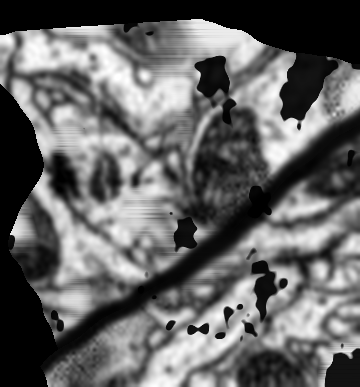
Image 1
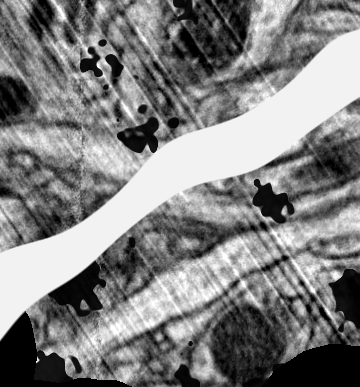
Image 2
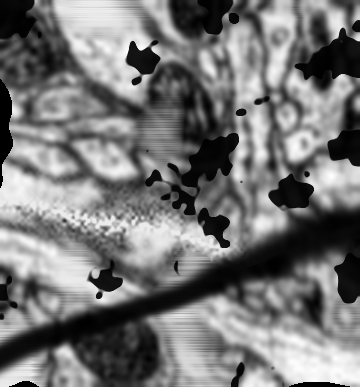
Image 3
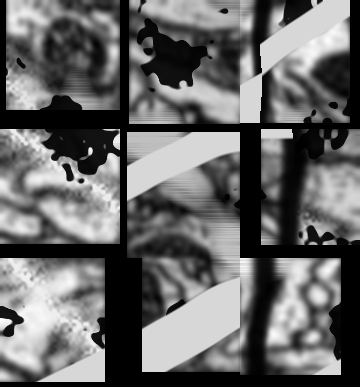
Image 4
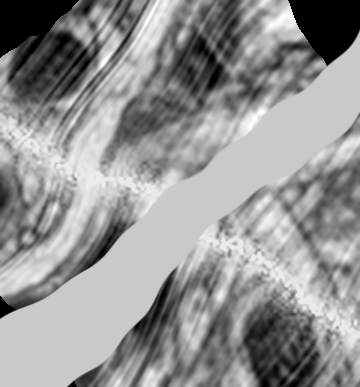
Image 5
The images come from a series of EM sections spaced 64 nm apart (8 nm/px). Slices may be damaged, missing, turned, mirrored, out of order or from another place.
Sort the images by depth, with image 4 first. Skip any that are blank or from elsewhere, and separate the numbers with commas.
4, 3, 5, 2, 1

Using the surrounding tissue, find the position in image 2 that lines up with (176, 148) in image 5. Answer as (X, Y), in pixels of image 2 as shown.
(185, 199)

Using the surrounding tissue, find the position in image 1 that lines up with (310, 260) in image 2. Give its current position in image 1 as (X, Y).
(325, 297)

